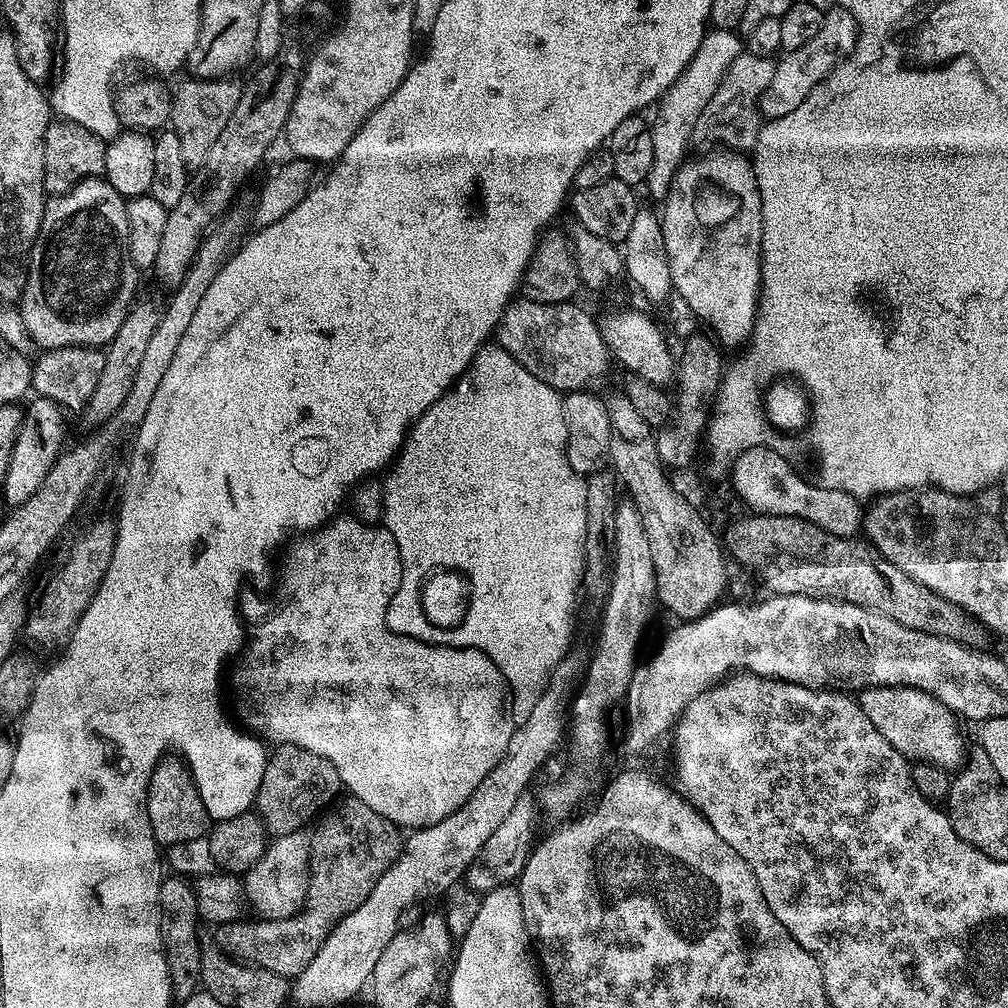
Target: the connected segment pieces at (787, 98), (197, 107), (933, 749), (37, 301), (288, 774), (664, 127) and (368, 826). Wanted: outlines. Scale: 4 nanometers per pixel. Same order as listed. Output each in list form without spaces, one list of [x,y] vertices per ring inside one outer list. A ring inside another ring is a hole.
[[[839,6],[829,8],[824,13],[818,34],[814,34],[814,38],[810,38],[806,46],[798,46],[798,50],[793,52],[784,52],[776,60],[774,78],[770,78],[770,86],[766,86],[758,101],[761,117],[765,121],[774,122],[782,118],[782,114],[790,114],[790,110],[802,106],[810,90],[822,83],[835,70],[836,65],[851,54],[856,45],[856,33],[854,18],[846,9]]]
[[[187,78],[172,92],[172,115],[170,128],[178,134],[178,142],[182,149],[182,162],[186,162],[189,170],[195,170],[206,162],[206,154],[214,147],[218,134],[226,127],[226,122],[234,114],[241,96],[241,85],[235,84],[232,78],[215,80],[198,80]]]
[[[865,688],[859,693],[862,714],[874,722],[874,730],[909,761],[937,764],[939,768],[956,770],[965,763],[964,736],[960,733],[961,717],[917,688]]]
[[[93,178],[78,182],[68,192],[63,192],[61,196],[48,196],[44,201],[44,213],[42,214],[42,222],[40,229],[36,235],[36,241],[32,243],[31,255],[33,257],[40,256],[40,265],[35,265],[34,270],[29,271],[28,283],[24,286],[24,291],[18,297],[18,307],[22,316],[22,322],[26,326],[26,330],[33,345],[37,349],[47,350],[50,348],[81,346],[106,346],[114,338],[114,334],[118,334],[118,330],[122,326],[122,322],[128,316],[130,309],[133,307],[132,299],[136,296],[136,276],[138,269],[134,266],[134,262],[128,253],[128,227],[126,226],[126,200],[125,197],[118,194],[118,190],[114,190],[114,186],[110,186],[107,180],[103,178]]]
[[[293,744],[279,745],[275,751],[268,757],[266,774],[262,774],[262,786],[258,786],[254,805],[254,812],[264,824],[267,835],[272,838],[301,831],[308,819],[311,821],[342,792],[338,770],[326,758],[322,758],[322,754],[314,754]]]
[[[712,28],[705,31],[702,42],[694,54],[692,61],[682,70],[682,74],[668,89],[664,91],[655,105],[656,117],[651,117],[650,127],[654,138],[654,162],[650,162],[650,174],[646,181],[646,189],[656,202],[663,201],[664,195],[672,185],[672,174],[681,163],[680,148],[688,144],[690,130],[695,129],[702,110],[706,110],[706,102],[714,98],[714,90],[722,82],[730,62],[742,52],[742,40],[730,28]]]
[[[347,799],[333,803],[315,821],[316,833],[313,831],[310,836],[308,889],[300,911],[281,920],[241,918],[217,924],[215,947],[219,951],[245,964],[270,970],[276,976],[298,977],[314,962],[314,954],[322,950],[322,942],[326,942],[334,928],[370,898],[378,880],[399,859],[406,836],[399,824],[382,818],[366,802]]]

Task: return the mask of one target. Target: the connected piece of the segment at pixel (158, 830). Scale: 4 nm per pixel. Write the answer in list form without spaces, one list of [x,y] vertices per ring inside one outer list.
[[[165,755],[152,771],[148,783],[148,827],[151,839],[161,846],[186,843],[209,835],[210,821],[202,794],[198,794],[192,771],[179,755]]]

